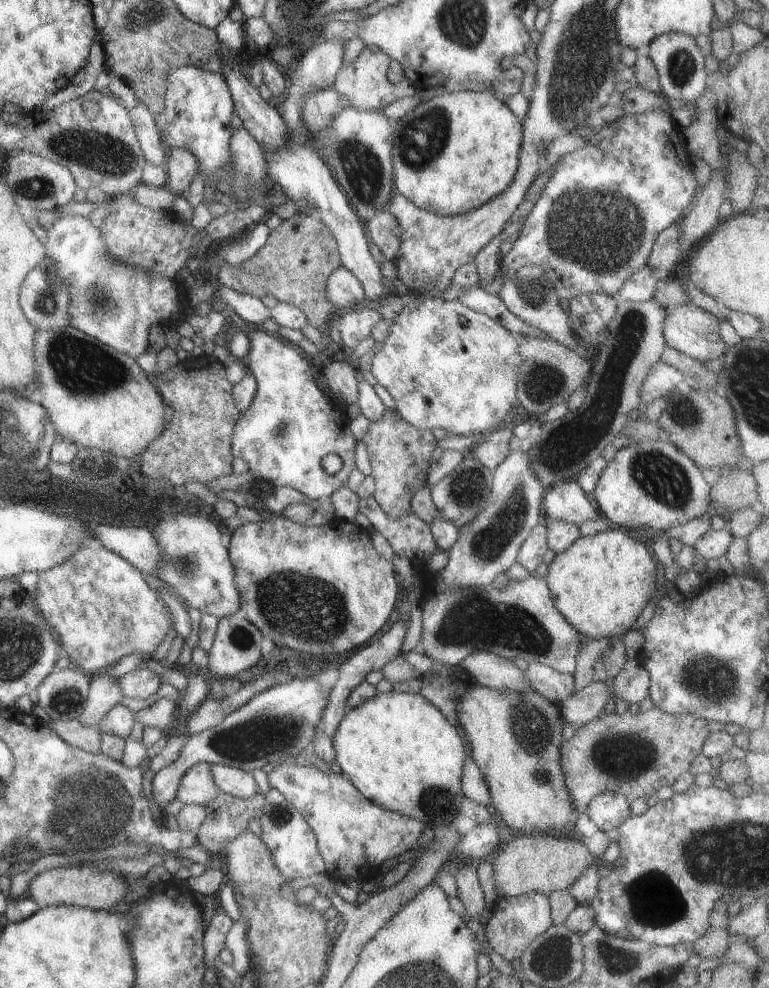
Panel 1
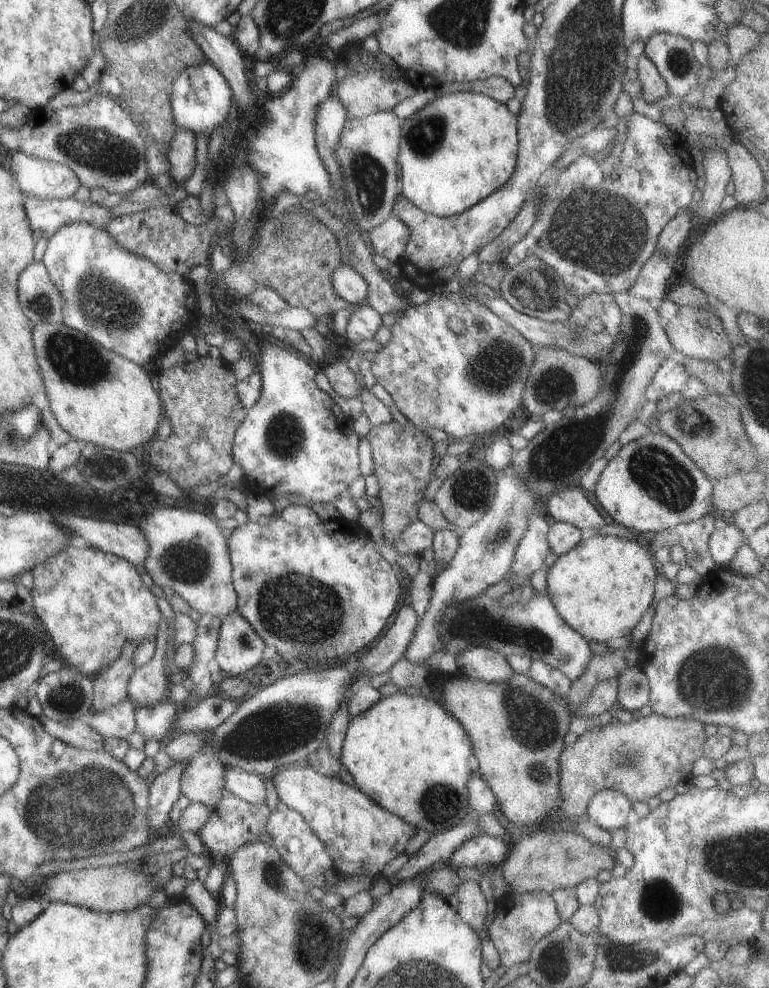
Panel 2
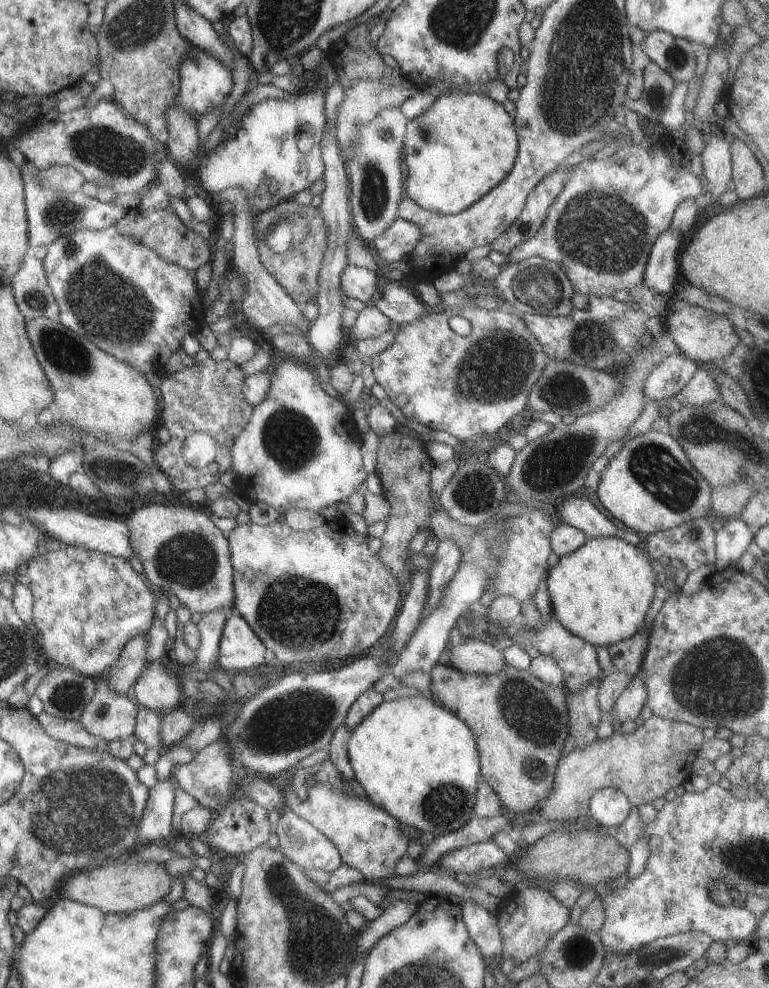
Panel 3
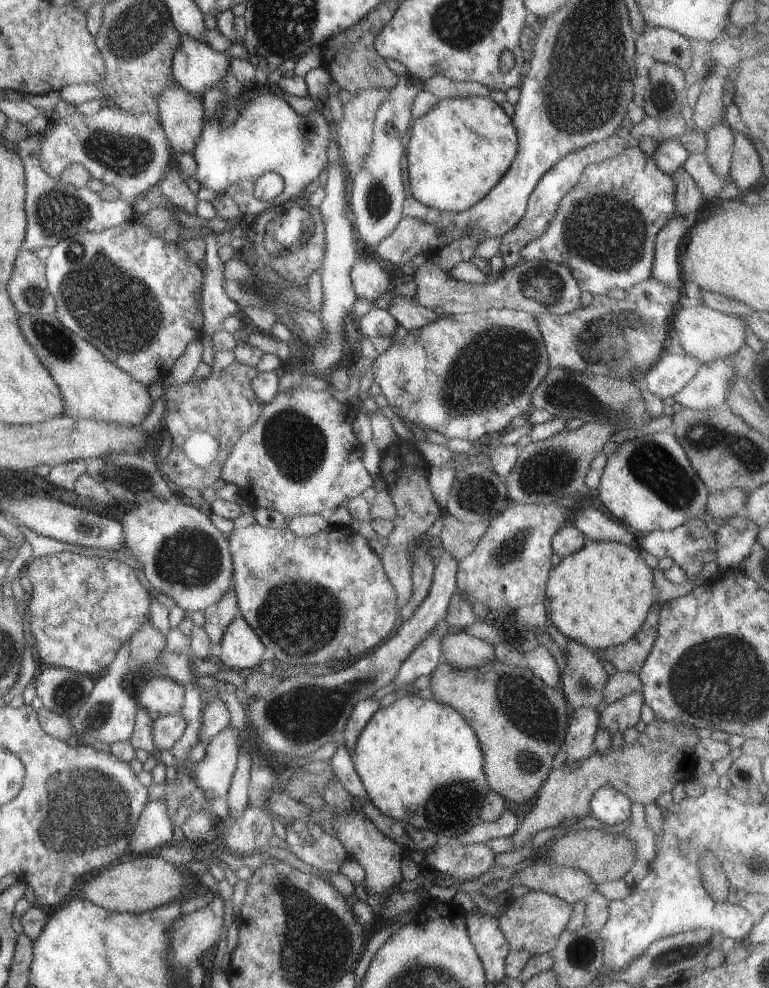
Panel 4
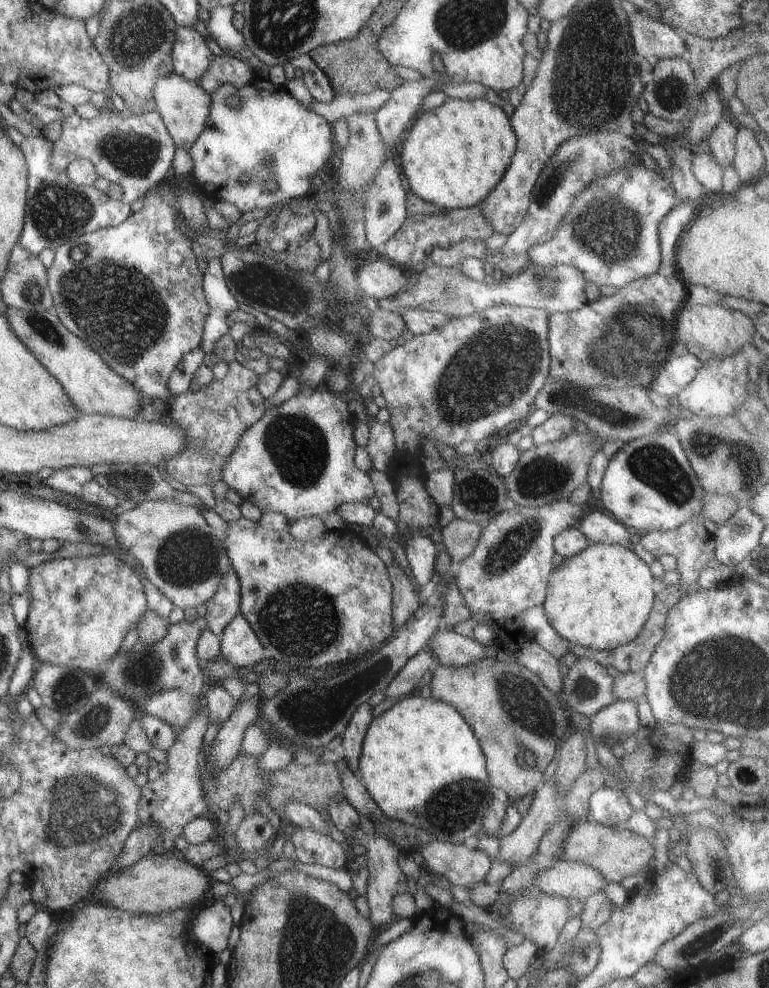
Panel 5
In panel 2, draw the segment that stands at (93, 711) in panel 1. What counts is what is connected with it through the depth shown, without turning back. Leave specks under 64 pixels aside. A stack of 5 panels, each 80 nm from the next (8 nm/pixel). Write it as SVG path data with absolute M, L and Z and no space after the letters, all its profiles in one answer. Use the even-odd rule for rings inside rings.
M125 643L120 655L108 667L92 677L91 711L104 708L127 698L127 681L136 667L131 663L135 654L135 643Z

